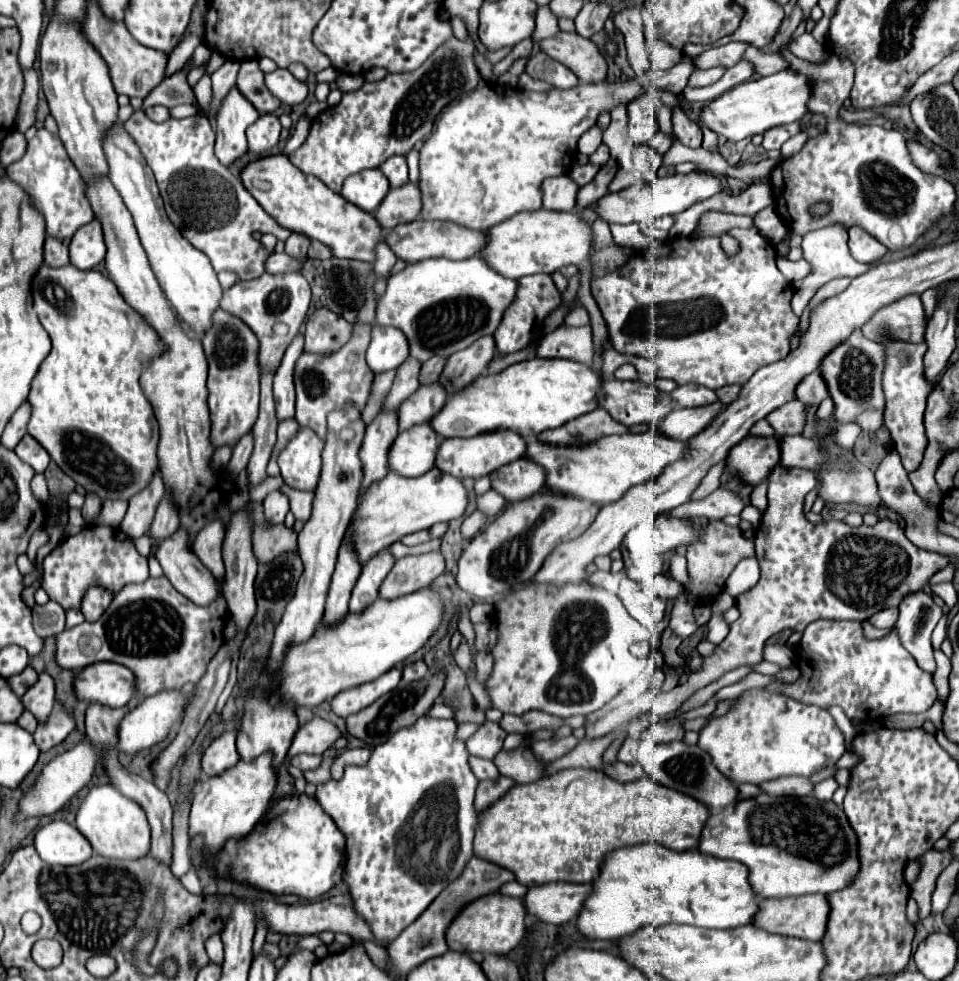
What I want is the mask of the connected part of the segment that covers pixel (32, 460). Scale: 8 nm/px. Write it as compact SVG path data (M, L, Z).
M25 434L21 438L21 442L15 446L15 454L23 462L27 462L29 466L33 466L35 472L43 472L49 466L49 460L51 460L49 454L47 454L47 450L33 436L29 436L29 434Z

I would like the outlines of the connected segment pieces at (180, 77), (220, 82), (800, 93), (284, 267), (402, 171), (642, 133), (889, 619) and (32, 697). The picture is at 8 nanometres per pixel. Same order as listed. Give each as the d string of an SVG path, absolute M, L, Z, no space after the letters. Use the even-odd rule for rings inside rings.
M185 64L181 70L177 70L175 74L171 74L169 78L165 78L145 100L143 100L143 108L161 104L167 108L179 106L179 104L193 104L195 96L191 86L187 84L187 74L189 74L189 66Z
M227 60L219 70L215 70L211 74L211 80L213 80L213 104L219 104L221 98L229 92L229 88L235 84L235 78L237 78L237 72L239 72L239 62L237 60Z
M781 70L777 74L747 80L733 90L725 92L723 96L715 98L707 106L703 106L697 122L699 126L705 126L713 130L717 136L739 142L745 138L751 138L755 134L763 134L765 130L781 124L789 124L795 120L801 120L807 114L807 100L809 100L809 80L797 72Z
M273 252L267 260L267 272L279 274L279 272L297 272L301 268L301 260L293 260L289 254L277 254Z
M391 156L385 164L379 166L383 170L383 174L387 176L387 180L391 182L391 188L399 188L401 184L407 184L407 162L405 156Z
M645 94L639 100L629 102L627 106L627 140L633 144L649 144L649 140L657 134L657 112L653 106L653 96Z
M885 608L867 620L875 628L891 628L897 622L897 608Z
M43 672L39 674L37 682L21 696L21 702L25 710L29 710L39 724L43 724L47 722L49 712L53 708L53 696L55 696L55 682L51 680L51 676Z

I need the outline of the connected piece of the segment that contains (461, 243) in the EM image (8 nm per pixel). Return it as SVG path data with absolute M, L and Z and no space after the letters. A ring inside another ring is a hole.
M415 220L409 224L395 226L385 234L385 242L395 252L397 258L413 264L427 258L449 258L449 260L463 260L479 254L485 246L487 236L483 232L473 232L469 228L461 228L453 222L429 222L429 220Z

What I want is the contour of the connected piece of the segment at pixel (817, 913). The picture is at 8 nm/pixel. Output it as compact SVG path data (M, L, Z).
M807 894L797 898L773 898L773 900L759 900L759 910L753 916L753 926L781 936L795 936L819 942L825 932L825 920L829 914L829 904L823 894Z

